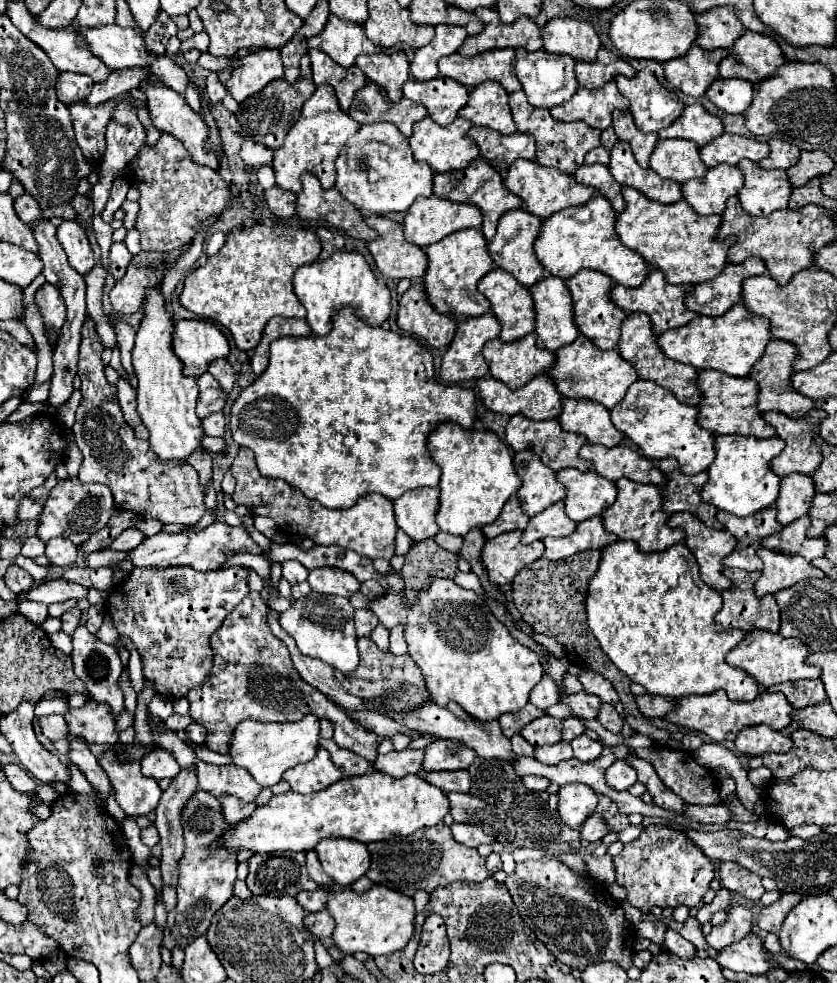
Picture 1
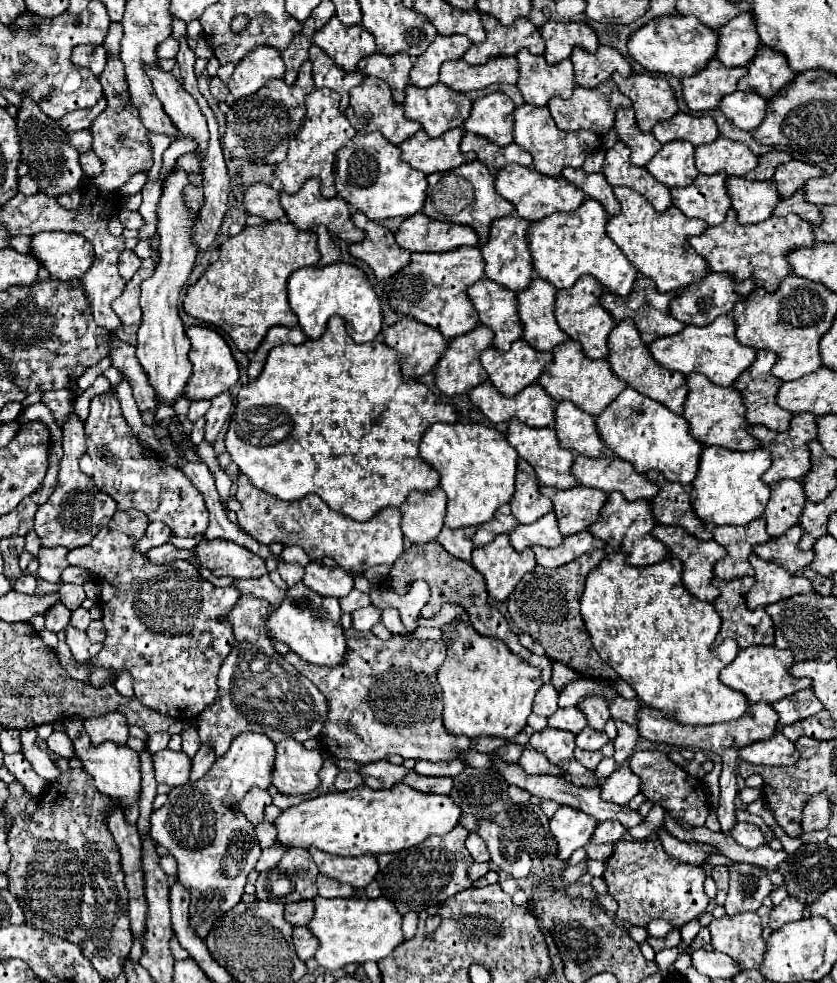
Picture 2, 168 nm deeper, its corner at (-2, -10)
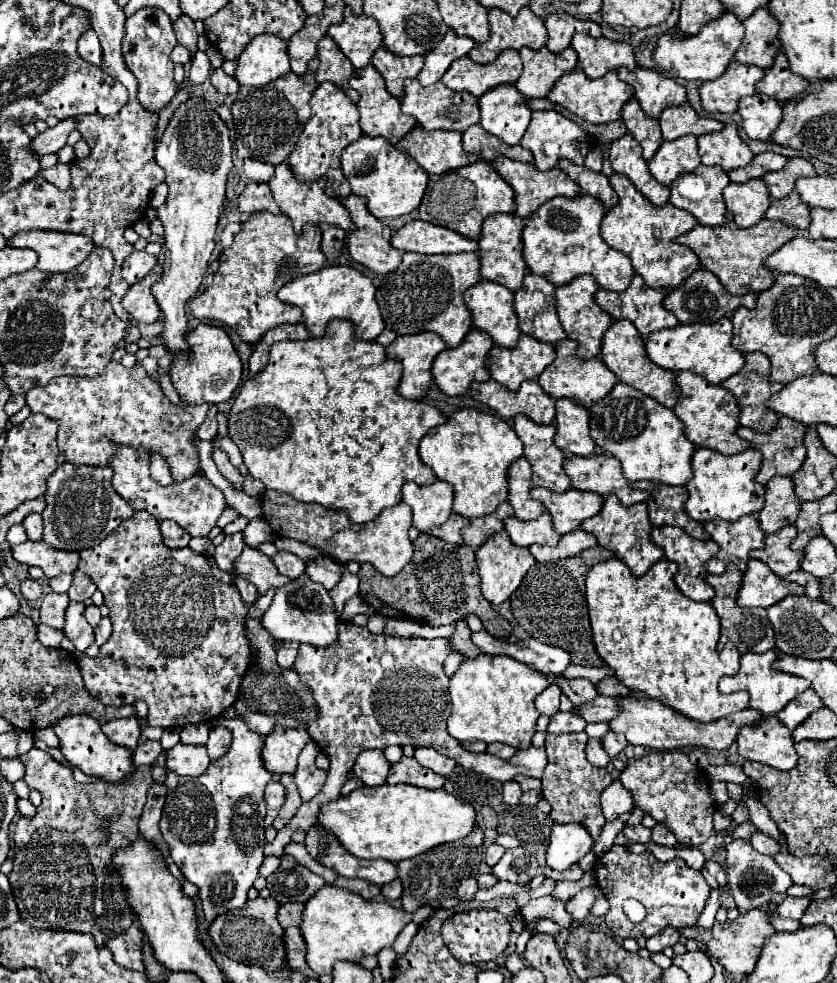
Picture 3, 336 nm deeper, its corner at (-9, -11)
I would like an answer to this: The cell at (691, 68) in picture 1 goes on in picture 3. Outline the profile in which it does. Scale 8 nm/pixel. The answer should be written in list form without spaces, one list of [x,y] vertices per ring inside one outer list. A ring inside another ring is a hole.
[[[731,62],[723,76],[713,82],[703,82],[699,88],[701,108],[707,114],[735,112],[737,100],[755,94],[755,84],[763,78],[763,68]]]

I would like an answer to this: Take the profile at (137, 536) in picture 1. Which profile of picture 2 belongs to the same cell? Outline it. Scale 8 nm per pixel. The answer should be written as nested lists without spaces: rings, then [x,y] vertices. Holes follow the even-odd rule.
[[[154,521],[154,523],[148,525],[146,535],[138,541],[136,549],[138,549],[140,553],[146,553],[146,551],[152,549],[152,547],[160,547],[160,545],[168,543],[168,539],[170,539],[172,535],[174,535],[174,533],[170,533],[170,527],[166,527],[166,523]]]

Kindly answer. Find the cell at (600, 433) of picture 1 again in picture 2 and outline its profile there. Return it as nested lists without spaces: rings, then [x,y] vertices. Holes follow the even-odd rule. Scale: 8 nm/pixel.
[[[558,403],[554,413],[554,429],[560,441],[560,447],[578,451],[586,457],[598,457],[602,449],[602,441],[596,431],[596,421],[592,415],[586,415],[580,411],[580,407],[574,407],[574,403]]]

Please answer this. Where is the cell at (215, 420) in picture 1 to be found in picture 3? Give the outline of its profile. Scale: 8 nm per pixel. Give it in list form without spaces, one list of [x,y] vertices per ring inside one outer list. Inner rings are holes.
[[[217,406],[209,408],[209,414],[207,414],[205,422],[197,430],[197,436],[201,440],[213,440],[217,436]]]

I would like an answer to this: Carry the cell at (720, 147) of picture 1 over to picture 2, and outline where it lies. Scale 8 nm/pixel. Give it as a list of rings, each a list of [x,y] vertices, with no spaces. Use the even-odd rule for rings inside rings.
[[[718,135],[714,143],[696,147],[696,169],[706,175],[724,171],[726,175],[746,175],[758,163],[758,157],[744,145]]]

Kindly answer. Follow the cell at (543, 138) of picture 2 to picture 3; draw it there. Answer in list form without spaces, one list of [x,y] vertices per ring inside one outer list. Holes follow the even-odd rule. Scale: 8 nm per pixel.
[[[541,110],[541,112],[533,112],[531,122],[529,122],[529,126],[521,138],[521,146],[533,152],[535,166],[545,172],[545,170],[555,168],[561,158],[567,158],[573,164],[581,166],[585,162],[593,142],[591,142],[591,136],[577,122],[569,120],[567,116],[563,116],[555,110]]]

